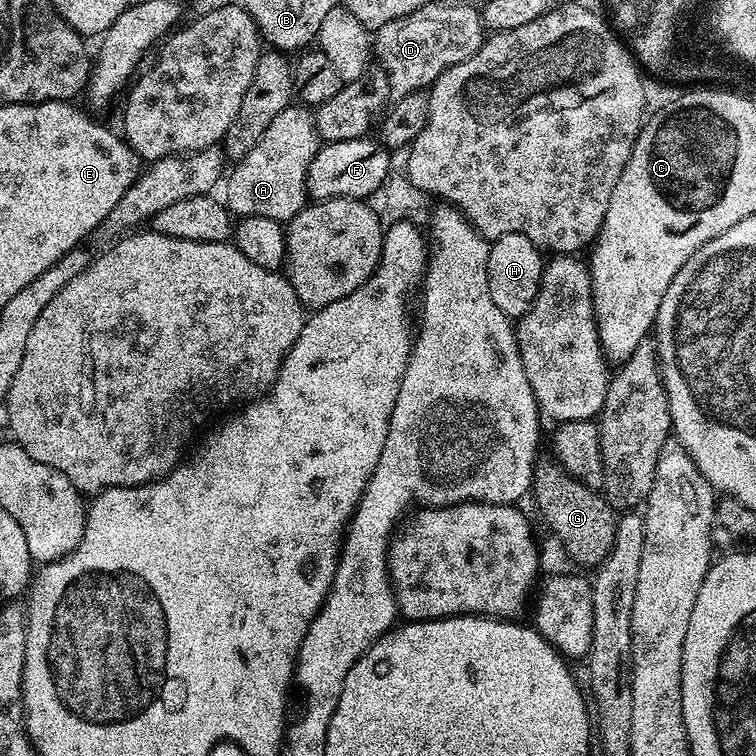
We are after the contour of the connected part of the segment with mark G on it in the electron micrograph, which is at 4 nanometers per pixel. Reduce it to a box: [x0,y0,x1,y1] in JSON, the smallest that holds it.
[531,459,617,570]

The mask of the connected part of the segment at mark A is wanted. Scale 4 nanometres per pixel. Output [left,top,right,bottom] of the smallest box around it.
[222,102,321,222]

